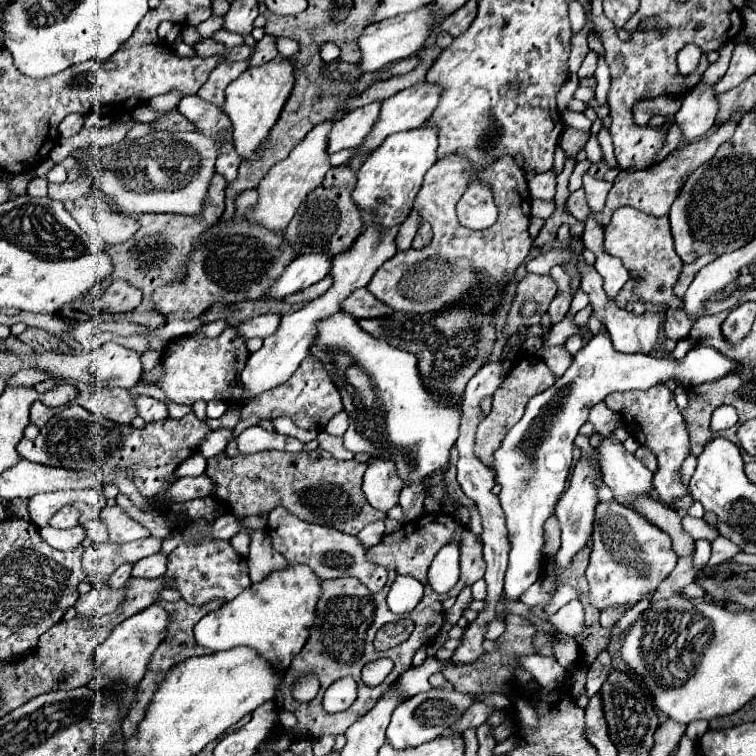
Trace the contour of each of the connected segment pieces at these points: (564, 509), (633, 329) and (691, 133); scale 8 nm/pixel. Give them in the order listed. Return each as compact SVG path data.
M581 458L579 464L575 466L575 470L573 470L569 488L557 500L555 516L559 518L559 524L561 524L561 550L557 552L557 568L569 566L573 556L587 544L587 540L589 540L589 536L593 532L595 506L599 504L599 500L597 500L597 486L593 482L597 478L597 470L599 470L599 460L597 458L595 458L595 462L589 462L589 460Z
M579 256L579 272L583 274L583 278L581 278L581 290L591 300L593 316L597 320L601 320L605 324L605 328L609 328L609 334L611 334L615 350L627 352L627 354L635 354L635 352L649 354L649 352L657 350L657 346L659 346L659 332L661 332L661 326L663 326L661 324L663 322L663 314L661 312L645 312L643 316L635 316L633 312L627 312L627 310L619 308L613 300L607 298L607 294L603 290L603 278L599 276L599 272L595 268L585 266L583 256Z
M697 84L685 98L679 112L673 116L673 122L681 128L683 140L691 142L701 138L715 122L717 100L713 88Z

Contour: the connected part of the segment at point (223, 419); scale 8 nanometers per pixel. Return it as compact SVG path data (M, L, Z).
M226 411L220 418L211 419L206 418L205 422L211 430L219 428L231 428L234 429L240 420L239 411Z

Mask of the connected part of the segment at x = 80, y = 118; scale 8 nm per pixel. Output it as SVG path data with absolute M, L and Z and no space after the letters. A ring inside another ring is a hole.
M69 114L69 116L65 116L63 122L59 124L59 132L61 132L61 136L63 136L63 138L71 138L71 136L75 136L75 134L81 130L83 122L85 122L85 116L83 116L83 114Z

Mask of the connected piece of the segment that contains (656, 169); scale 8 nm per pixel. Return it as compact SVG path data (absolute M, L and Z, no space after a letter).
M737 122L723 124L723 128L715 130L715 132L709 134L709 136L705 136L705 140L687 144L685 148L681 148L679 152L675 152L675 156L669 154L661 164L649 166L649 168L645 168L645 170L635 170L635 172L623 170L623 172L619 174L619 180L615 182L615 186L613 186L610 190L611 192L609 191L608 193L603 212L594 212L590 209L586 202L586 195L583 188L570 194L566 202L568 212L582 222L591 214L595 221L599 222L602 226L609 224L613 212L615 212L617 208L621 208L621 206L631 206L631 208L637 208L637 210L647 212L647 214L653 214L653 216L665 216L665 214L669 212L673 200L677 198L679 186L683 184L683 180L685 180L697 166L701 166L705 160L713 158L713 154L717 152L717 148L733 136L735 126L737 126Z

